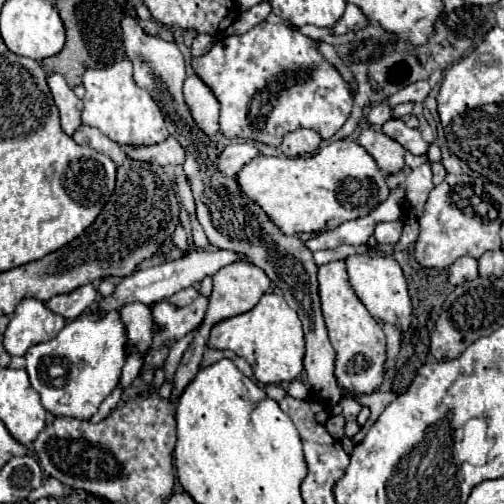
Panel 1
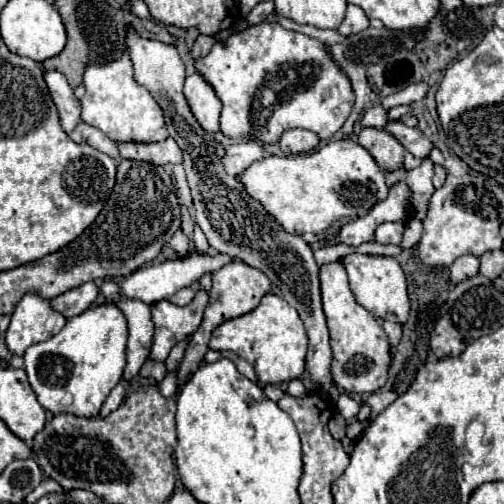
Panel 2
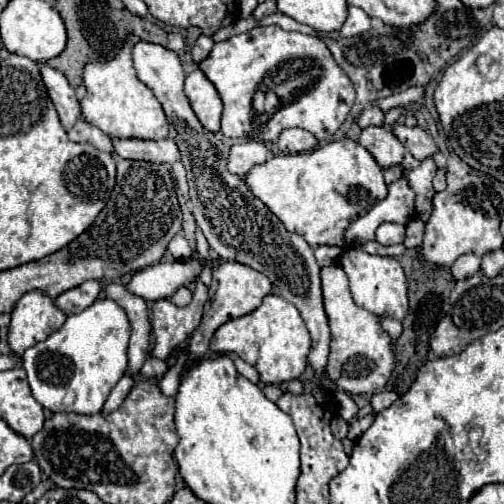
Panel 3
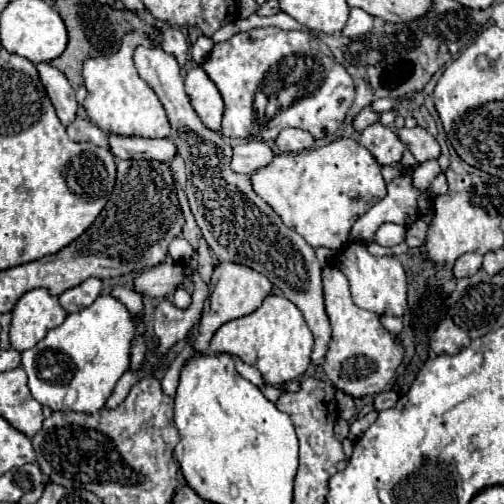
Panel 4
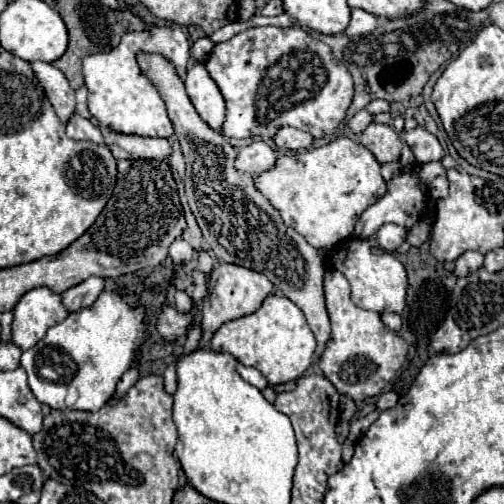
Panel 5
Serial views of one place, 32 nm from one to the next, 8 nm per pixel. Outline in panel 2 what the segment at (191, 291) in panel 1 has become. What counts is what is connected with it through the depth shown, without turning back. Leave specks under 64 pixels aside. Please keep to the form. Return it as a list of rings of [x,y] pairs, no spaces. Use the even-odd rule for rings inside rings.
[[[184,288],[184,290],[176,292],[176,294],[170,298],[170,302],[172,302],[172,304],[176,304],[176,306],[186,306],[186,304],[190,304],[190,302],[192,302],[194,294],[196,294],[196,292],[194,292],[192,288]]]

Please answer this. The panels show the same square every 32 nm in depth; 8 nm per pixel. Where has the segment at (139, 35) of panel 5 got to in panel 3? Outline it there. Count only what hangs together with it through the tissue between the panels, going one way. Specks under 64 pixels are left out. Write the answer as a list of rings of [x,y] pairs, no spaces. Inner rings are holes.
[[[166,32],[166,36],[168,36],[168,44],[166,44],[166,48],[172,50],[172,52],[176,52],[178,56],[182,56],[184,50],[186,50],[184,36],[182,36],[180,32]],[[136,34],[126,36],[122,50],[110,60],[94,60],[84,66],[84,86],[86,96],[82,104],[82,118],[92,126],[100,128],[108,136],[116,138],[144,138],[144,140],[160,140],[168,136],[168,122],[164,110],[152,90],[138,80],[136,70],[132,66],[132,46],[140,42]]]

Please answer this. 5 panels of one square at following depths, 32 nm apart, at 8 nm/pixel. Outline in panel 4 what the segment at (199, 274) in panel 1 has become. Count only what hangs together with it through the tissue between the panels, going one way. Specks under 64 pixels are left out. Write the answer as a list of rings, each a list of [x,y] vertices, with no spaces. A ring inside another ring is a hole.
[[[158,264],[150,270],[144,270],[136,280],[134,288],[140,294],[148,296],[166,296],[168,292],[174,292],[176,286],[182,282],[184,272],[180,264]]]

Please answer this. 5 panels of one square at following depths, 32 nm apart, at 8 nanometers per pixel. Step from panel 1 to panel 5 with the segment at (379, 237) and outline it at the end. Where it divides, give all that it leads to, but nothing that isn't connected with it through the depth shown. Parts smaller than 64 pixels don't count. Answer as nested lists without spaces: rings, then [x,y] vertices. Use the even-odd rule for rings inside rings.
[[[384,224],[378,232],[376,232],[376,240],[378,244],[388,250],[388,252],[396,252],[396,248],[406,240],[406,228],[396,226],[396,224]]]

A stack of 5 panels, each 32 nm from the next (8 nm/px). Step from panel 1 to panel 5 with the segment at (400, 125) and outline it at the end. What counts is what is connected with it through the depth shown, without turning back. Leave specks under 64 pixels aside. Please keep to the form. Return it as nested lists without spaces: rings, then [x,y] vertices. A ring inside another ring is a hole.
[[[416,126],[412,132],[404,132],[402,134],[406,144],[412,148],[414,152],[414,158],[420,162],[420,164],[426,164],[426,162],[440,162],[446,152],[444,152],[444,146],[438,142],[438,138],[434,134],[430,134],[426,128],[422,126]]]

